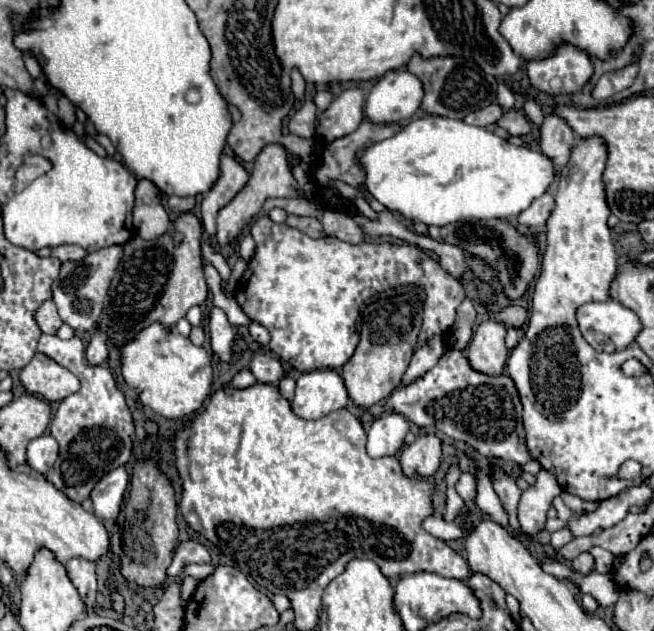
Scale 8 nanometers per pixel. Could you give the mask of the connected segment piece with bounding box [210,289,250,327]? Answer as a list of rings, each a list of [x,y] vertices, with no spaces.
[[[210,289],[210,291],[214,295],[214,305],[220,307],[220,309],[224,309],[228,313],[228,321],[232,325],[236,325],[236,327],[248,327],[250,325],[250,319],[244,315],[244,311],[232,299],[224,297],[220,289]]]

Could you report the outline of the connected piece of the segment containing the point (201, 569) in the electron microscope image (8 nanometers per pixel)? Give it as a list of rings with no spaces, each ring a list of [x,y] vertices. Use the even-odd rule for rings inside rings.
[[[188,565],[184,569],[184,575],[192,575],[200,581],[204,579],[204,575],[212,575],[212,571],[214,571],[214,565]]]

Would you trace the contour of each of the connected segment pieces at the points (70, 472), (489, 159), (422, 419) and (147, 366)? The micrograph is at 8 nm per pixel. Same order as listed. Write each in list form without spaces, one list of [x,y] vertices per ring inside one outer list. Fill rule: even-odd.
[[[42,335],[38,351],[70,369],[80,379],[80,389],[60,403],[50,423],[50,435],[58,441],[60,453],[46,479],[68,499],[82,503],[108,471],[114,471],[130,461],[134,441],[132,413],[124,393],[116,387],[112,373],[106,367],[88,365],[80,337],[74,335],[72,339],[60,339],[56,335]]]
[[[438,115],[412,119],[390,139],[378,141],[364,149],[358,163],[366,173],[366,191],[388,211],[400,213],[412,223],[420,221],[436,227],[444,227],[460,219],[512,219],[534,199],[544,195],[554,181],[552,159],[542,153],[530,151],[528,147],[516,147],[484,127],[466,125],[464,121]]]
[[[458,349],[446,351],[438,365],[414,383],[392,391],[386,399],[386,411],[400,413],[418,427],[434,427],[454,441],[472,445],[488,459],[494,457],[516,463],[530,461],[522,427],[522,403],[512,379],[508,375],[492,377],[474,371],[466,355]]]
[[[160,323],[150,325],[148,329],[140,331],[134,341],[128,341],[122,347],[122,377],[128,387],[138,391],[140,401],[144,407],[150,407],[154,413],[166,417],[166,419],[184,419],[196,413],[198,409],[204,407],[204,401],[212,393],[212,363],[204,347],[192,345],[188,337],[182,337],[178,331],[164,329]]]

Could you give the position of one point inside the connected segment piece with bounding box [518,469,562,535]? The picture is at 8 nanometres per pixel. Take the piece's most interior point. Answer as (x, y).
(536, 500)

